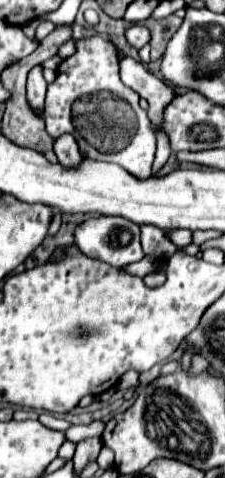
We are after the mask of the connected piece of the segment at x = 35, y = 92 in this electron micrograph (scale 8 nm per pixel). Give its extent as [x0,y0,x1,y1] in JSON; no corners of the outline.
[27,64,47,108]

